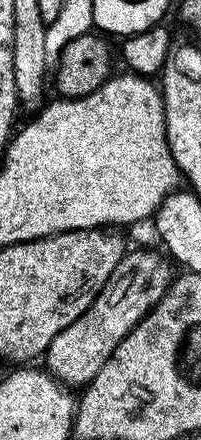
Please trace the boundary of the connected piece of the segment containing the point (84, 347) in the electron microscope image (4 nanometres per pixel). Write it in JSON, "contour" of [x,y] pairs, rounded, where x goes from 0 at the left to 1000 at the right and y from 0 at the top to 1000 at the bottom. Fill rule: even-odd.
{"contour":[[[627,570],[438,705],[373,723],[353,741],[274,759],[214,811],[219,834],[328,880],[433,877],[473,850],[512,841],[512,823],[572,805],[572,786],[592,786],[647,750],[821,673],[846,643],[841,609],[771,575]]]}

